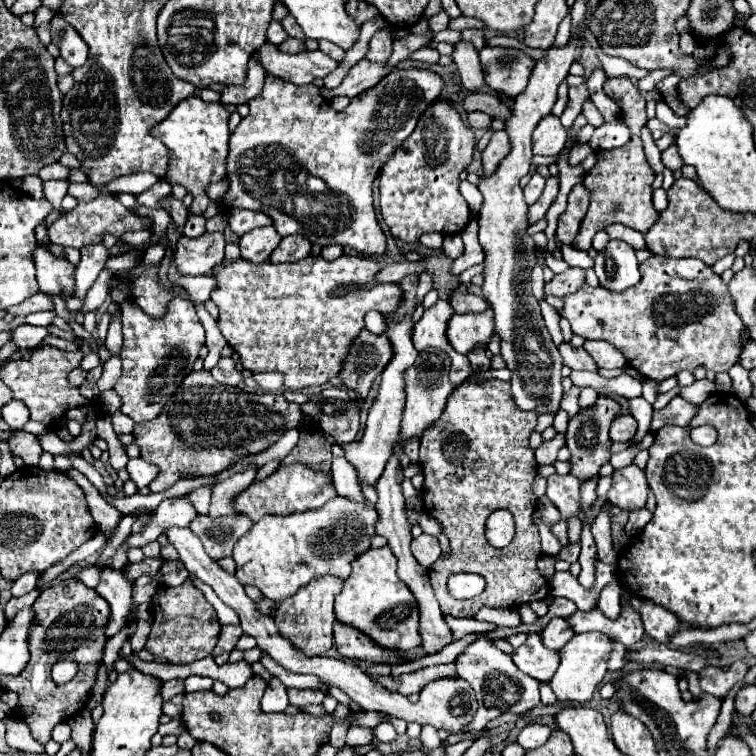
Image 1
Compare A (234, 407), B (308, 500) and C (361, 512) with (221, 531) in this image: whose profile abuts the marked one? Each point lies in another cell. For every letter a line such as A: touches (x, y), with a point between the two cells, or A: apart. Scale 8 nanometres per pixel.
A: apart
B: touches (248, 515)
C: touches (238, 539)

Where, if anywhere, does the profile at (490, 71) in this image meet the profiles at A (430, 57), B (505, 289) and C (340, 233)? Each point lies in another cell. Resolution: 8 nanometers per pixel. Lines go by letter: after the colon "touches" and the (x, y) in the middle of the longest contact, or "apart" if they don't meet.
A: apart
B: touches (527, 82)
C: apart

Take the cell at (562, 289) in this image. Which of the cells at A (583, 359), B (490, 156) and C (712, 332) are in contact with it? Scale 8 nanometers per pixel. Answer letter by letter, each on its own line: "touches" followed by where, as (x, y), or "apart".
A: apart
B: apart
C: touches (574, 291)

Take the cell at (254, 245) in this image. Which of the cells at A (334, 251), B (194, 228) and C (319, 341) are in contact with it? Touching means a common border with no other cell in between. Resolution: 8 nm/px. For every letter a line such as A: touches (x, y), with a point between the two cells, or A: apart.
A: apart
B: apart
C: touches (252, 262)

